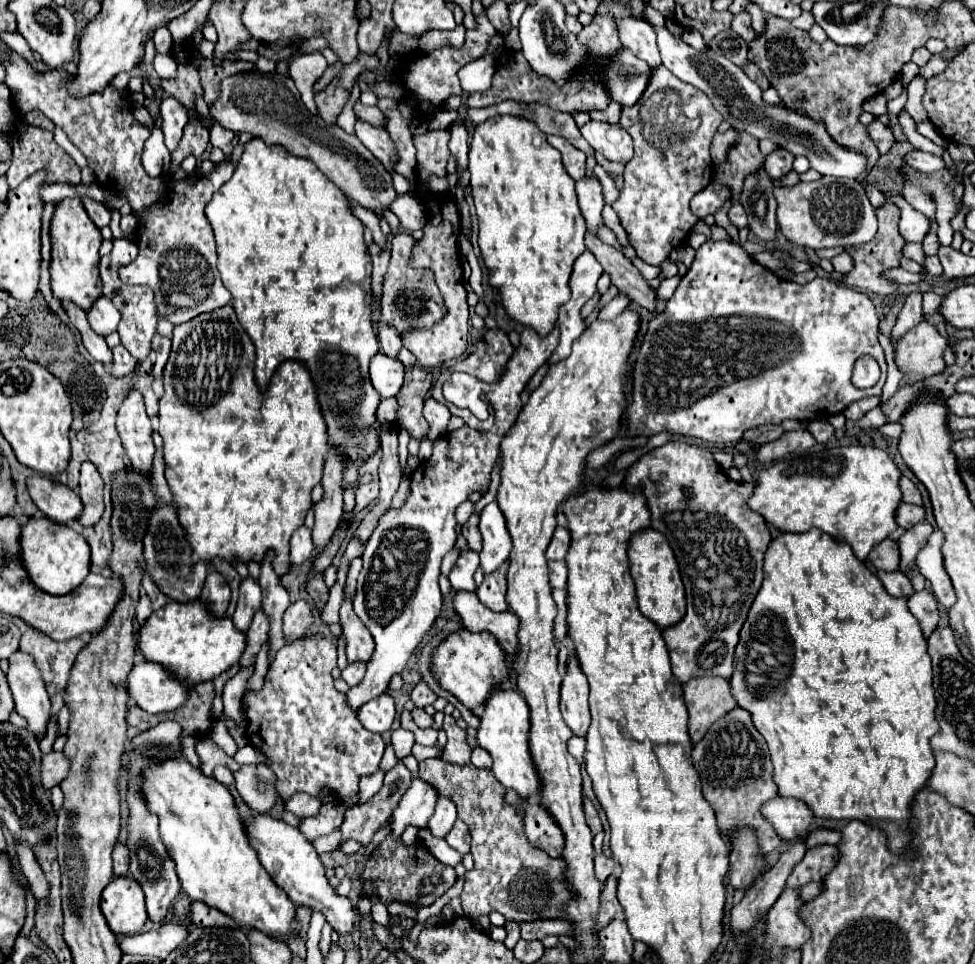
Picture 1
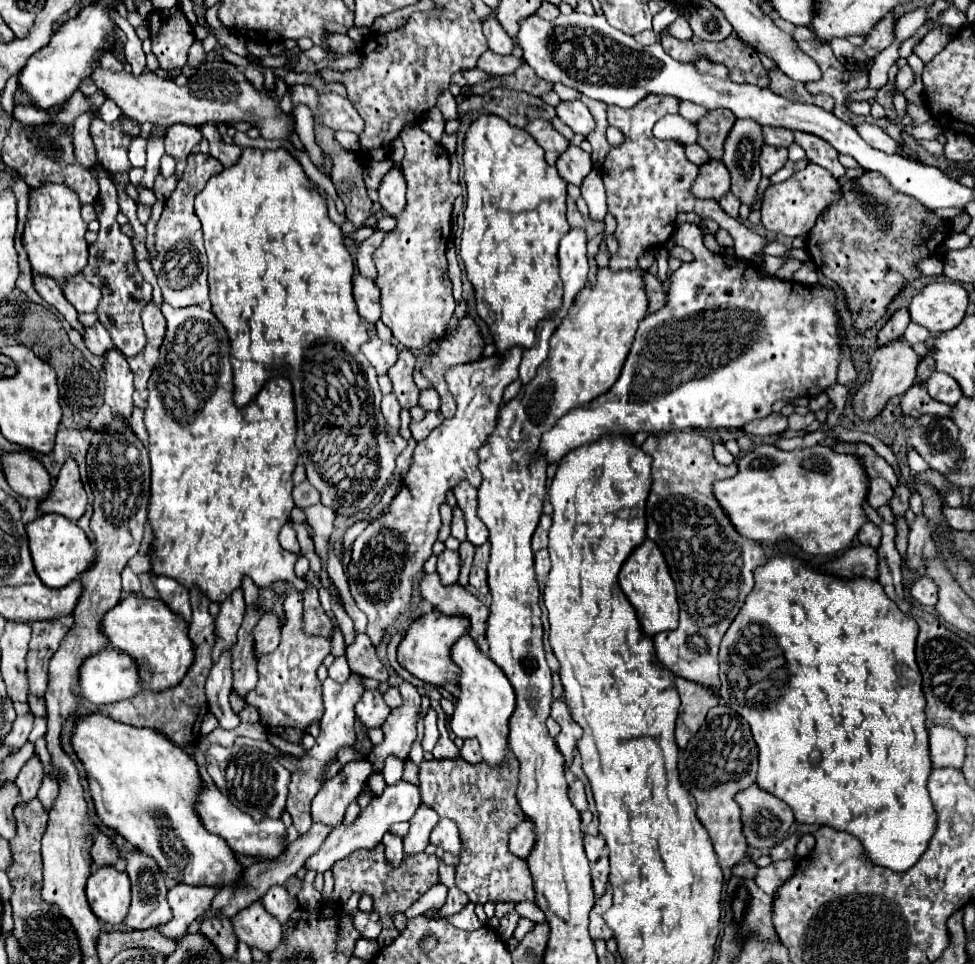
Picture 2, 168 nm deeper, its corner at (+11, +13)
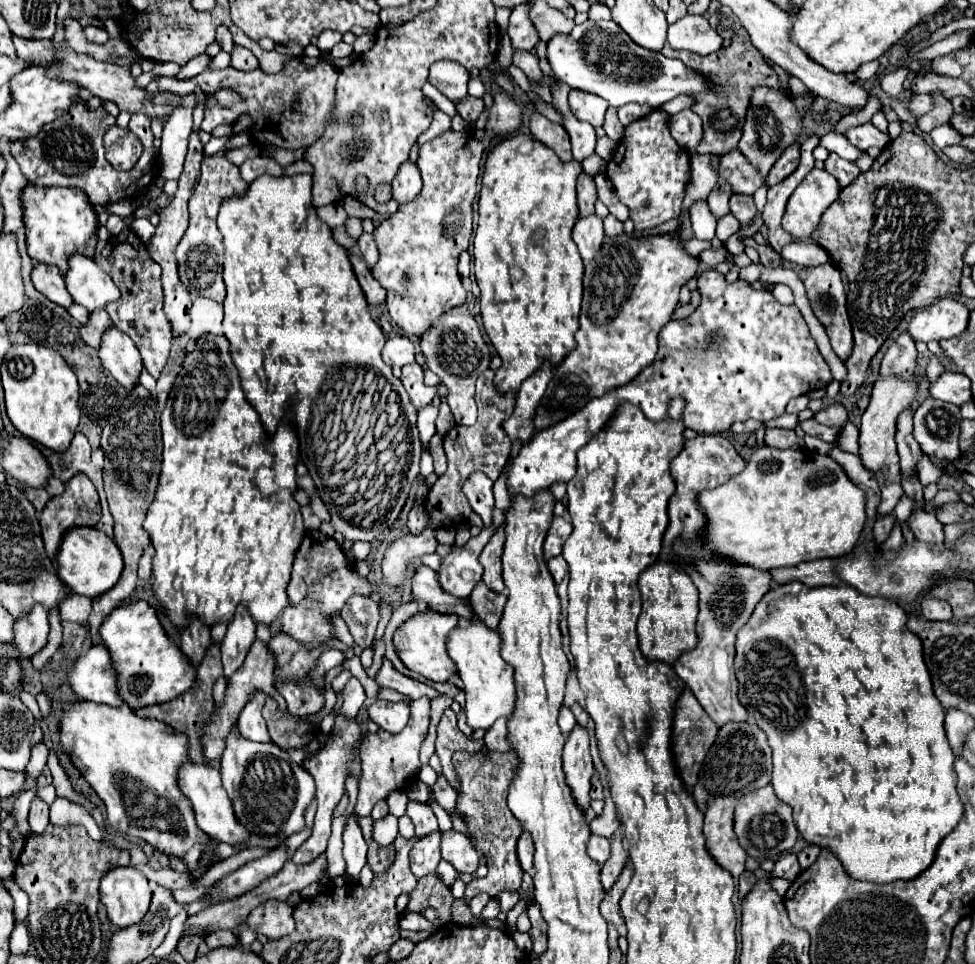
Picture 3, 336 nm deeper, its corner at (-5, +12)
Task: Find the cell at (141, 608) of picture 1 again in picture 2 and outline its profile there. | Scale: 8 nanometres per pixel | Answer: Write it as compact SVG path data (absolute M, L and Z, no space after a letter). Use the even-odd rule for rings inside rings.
M126 566L124 570L122 570L122 588L128 592L128 594L140 594L140 580L138 580L138 576L130 570L130 566Z

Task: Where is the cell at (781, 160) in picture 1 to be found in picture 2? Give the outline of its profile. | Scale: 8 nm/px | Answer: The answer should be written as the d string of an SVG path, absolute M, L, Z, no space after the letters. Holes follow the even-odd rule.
M764 146L760 154L760 168L762 176L770 178L774 172L778 172L788 160L788 150L786 148L776 148L776 146Z

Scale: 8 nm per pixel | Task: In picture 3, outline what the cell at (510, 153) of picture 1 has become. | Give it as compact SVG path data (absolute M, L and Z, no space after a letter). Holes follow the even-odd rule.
M526 133L502 139L488 153L484 163L478 207L480 219L474 237L474 273L482 291L482 323L502 359L502 367L494 379L500 391L518 389L522 381L540 367L540 361L550 359L552 365L558 365L576 347L574 335L578 331L582 303L584 265L572 241L572 227L578 221L576 179L580 173L580 162L560 161L550 147Z

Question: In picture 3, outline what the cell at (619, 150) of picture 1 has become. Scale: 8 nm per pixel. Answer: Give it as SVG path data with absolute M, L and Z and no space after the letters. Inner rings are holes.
M572 89L568 95L568 105L570 105L570 111L574 113L574 117L578 121L586 121L592 127L604 125L604 115L606 115L608 103L602 97Z

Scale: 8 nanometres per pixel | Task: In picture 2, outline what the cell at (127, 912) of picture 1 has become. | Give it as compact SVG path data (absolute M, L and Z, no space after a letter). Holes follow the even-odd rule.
M104 866L86 882L86 898L92 912L108 924L120 924L130 908L130 880L126 872Z

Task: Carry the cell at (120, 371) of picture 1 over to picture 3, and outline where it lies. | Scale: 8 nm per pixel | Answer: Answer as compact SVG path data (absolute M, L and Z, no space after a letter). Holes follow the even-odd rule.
M96 309L94 313L90 313L90 321L80 329L80 335L82 335L82 339L84 339L90 347L98 349L98 347L100 347L100 341L102 341L102 335L104 335L110 327L112 327L112 321L110 321L108 313L106 313L104 309Z

